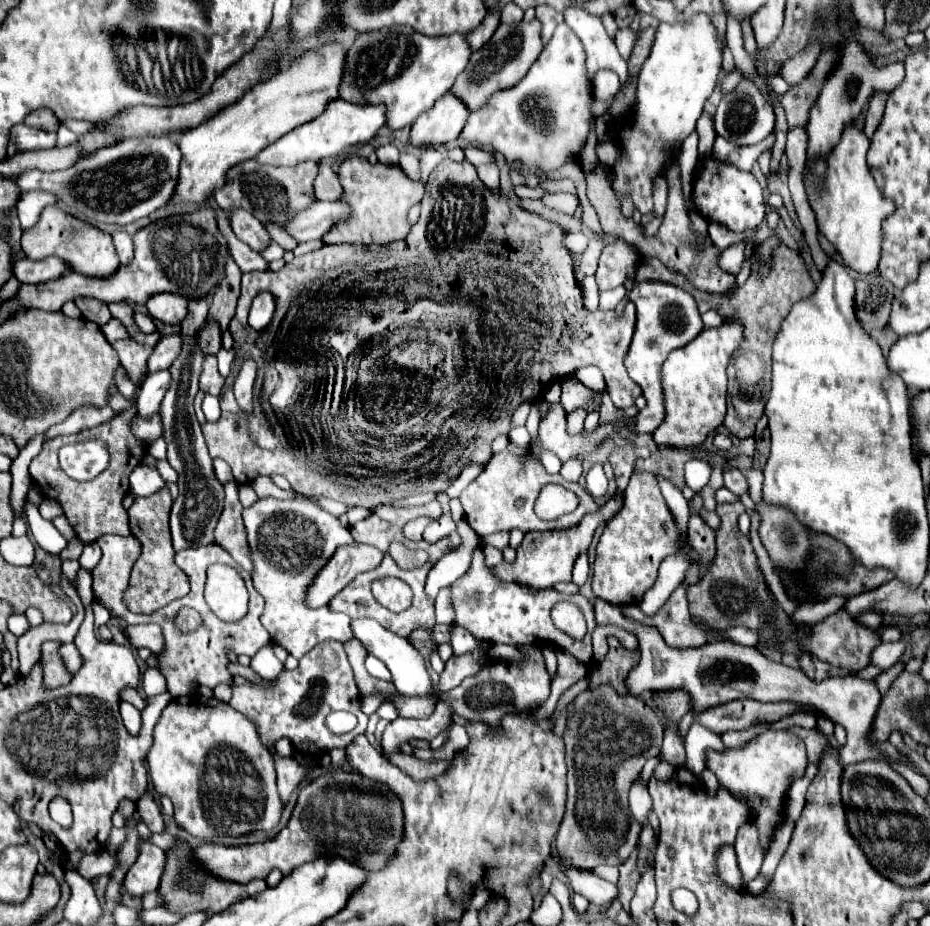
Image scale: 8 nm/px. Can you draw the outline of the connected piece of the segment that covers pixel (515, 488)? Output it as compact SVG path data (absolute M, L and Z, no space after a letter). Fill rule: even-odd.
M509 442L509 446L501 454L493 456L493 460L485 466L485 470L463 490L463 494L459 496L459 502L465 510L467 524L479 536L489 536L489 534L501 532L501 530L509 532L511 528L519 528L523 533L545 532L551 528L569 528L569 526L577 526L587 512L597 512L601 508L601 504L595 502L595 498L589 496L587 490L581 488L577 482L567 482L561 478L561 474L547 474L543 464L537 458L533 458L533 454L529 450L525 450L513 442ZM549 482L569 486L581 498L581 506L573 514L565 514L553 522L545 522L545 520L537 518L533 512L537 494ZM521 498L523 498L523 504L517 506L517 500L521 500Z

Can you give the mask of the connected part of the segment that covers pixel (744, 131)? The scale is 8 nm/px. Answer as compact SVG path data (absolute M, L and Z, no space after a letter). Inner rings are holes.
M743 78L733 92L721 98L721 104L717 106L717 112L713 116L713 128L717 136L725 136L725 140L729 140L731 144L751 146L761 142L765 136L769 136L769 132L773 132L775 112L773 106L765 100L763 92L749 78Z

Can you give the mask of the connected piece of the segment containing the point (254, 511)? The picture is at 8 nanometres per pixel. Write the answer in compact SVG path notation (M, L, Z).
M265 498L257 500L251 508L243 510L243 524L247 532L247 544L249 544L249 558L253 560L253 584L255 590L265 598L265 610L261 614L261 624L271 634L271 640L279 646L283 646L291 656L297 660L309 652L313 646L325 640L337 640L347 642L353 638L353 632L349 628L351 618L339 612L333 612L329 608L309 608L307 606L307 592L309 584L317 578L317 572L329 562L329 556L339 546L355 544L349 528L345 528L337 516L329 514L327 510L319 508L313 502L307 500L275 500Z

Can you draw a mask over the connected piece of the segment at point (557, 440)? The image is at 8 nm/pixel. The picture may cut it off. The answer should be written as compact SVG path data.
M551 404L549 414L539 424L539 442L543 448L555 452L561 462L573 458L573 456L587 456L595 444L599 444L605 436L611 436L615 432L623 432L621 422L609 422L603 426L597 426L589 436L583 432L579 436L569 436L565 430L567 414L561 404Z

